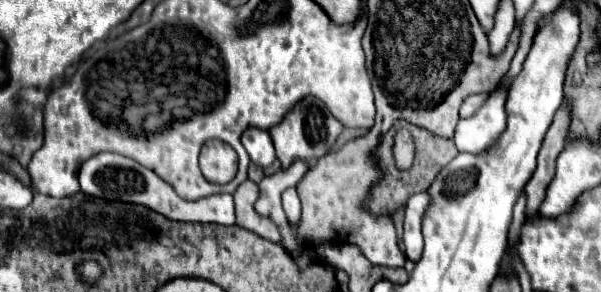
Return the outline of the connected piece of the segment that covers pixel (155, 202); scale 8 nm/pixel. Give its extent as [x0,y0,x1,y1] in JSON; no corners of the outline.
[79,152,235,224]

